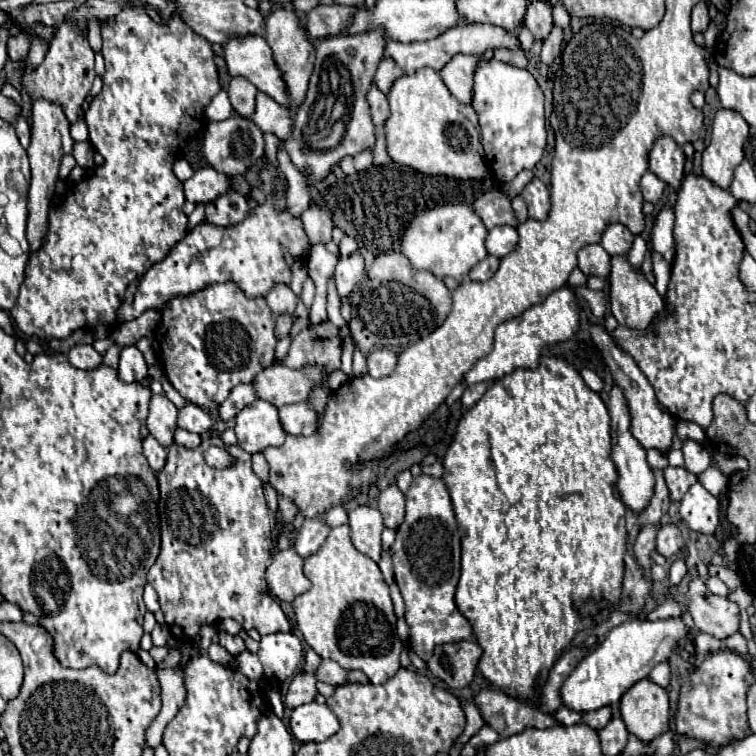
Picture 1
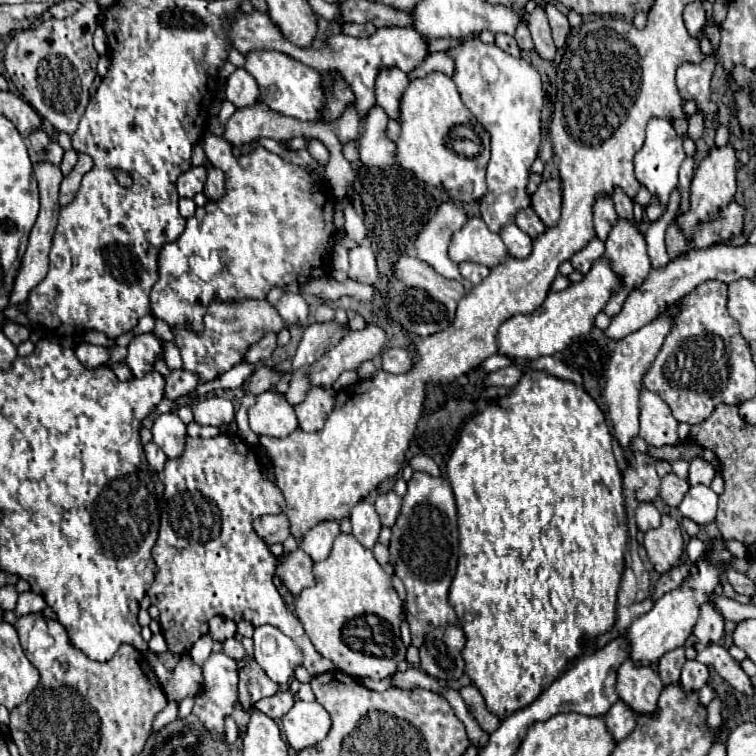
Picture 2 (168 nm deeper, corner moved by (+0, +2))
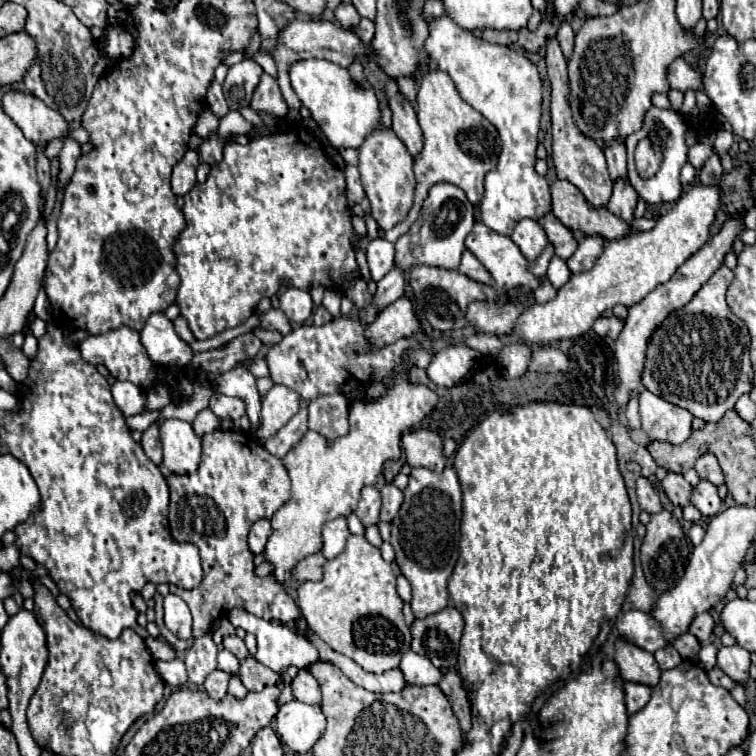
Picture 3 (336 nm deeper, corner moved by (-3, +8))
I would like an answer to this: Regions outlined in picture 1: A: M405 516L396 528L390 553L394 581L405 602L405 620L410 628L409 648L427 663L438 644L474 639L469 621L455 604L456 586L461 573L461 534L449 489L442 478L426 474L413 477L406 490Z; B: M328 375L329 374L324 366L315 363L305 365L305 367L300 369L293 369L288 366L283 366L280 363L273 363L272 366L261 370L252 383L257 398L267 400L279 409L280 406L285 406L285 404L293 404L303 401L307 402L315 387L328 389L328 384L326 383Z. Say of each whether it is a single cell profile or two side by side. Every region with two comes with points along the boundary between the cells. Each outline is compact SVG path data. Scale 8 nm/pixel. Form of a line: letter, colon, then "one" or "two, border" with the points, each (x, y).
A: one
B: one

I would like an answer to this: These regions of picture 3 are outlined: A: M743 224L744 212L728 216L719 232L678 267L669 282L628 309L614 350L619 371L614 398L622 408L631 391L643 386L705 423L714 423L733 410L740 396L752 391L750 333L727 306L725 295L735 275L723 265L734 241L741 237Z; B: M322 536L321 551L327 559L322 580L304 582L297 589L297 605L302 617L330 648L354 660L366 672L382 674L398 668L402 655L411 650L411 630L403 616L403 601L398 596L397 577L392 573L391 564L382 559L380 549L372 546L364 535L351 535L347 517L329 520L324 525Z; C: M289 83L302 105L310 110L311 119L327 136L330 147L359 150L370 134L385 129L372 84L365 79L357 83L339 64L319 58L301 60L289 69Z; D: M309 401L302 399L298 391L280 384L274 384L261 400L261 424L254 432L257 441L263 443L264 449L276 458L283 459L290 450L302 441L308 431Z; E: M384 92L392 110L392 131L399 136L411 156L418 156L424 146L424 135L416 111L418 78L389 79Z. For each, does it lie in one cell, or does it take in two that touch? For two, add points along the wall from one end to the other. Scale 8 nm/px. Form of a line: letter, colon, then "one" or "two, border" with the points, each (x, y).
A: two, border (723, 266), (684, 305), (677, 307), (651, 333), (640, 375), (640, 383), (642, 385)
B: two, border (350, 534), (342, 551), (327, 560)
C: one
D: two, border (302, 399), (298, 411), (263, 443)
E: two, border (396, 80), (395, 83), (399, 93), (415, 110)

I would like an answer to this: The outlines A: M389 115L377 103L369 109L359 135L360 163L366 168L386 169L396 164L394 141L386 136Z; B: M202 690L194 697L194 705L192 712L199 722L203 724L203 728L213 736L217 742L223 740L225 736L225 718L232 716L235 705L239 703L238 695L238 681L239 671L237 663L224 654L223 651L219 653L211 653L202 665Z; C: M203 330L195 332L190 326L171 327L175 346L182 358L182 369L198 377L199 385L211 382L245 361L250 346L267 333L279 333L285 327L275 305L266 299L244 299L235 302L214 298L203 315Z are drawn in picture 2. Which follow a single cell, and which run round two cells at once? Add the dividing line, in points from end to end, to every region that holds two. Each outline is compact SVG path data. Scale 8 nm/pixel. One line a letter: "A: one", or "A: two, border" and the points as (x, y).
A: one
B: one
C: one

